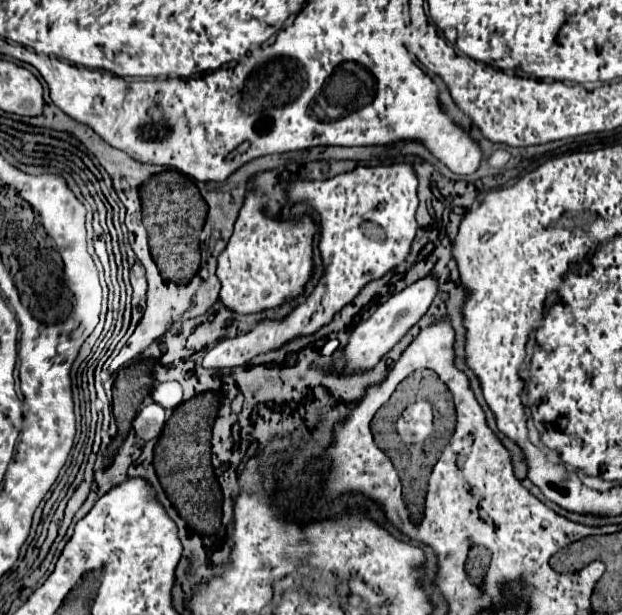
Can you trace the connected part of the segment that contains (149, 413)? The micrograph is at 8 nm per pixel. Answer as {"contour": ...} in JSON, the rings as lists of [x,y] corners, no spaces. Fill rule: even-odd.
{"contour":[[[148,403],[134,417],[132,429],[136,431],[138,437],[147,442],[158,438],[162,427],[164,427],[164,423],[166,423],[166,411],[164,411],[164,407],[160,407],[158,403]]]}

